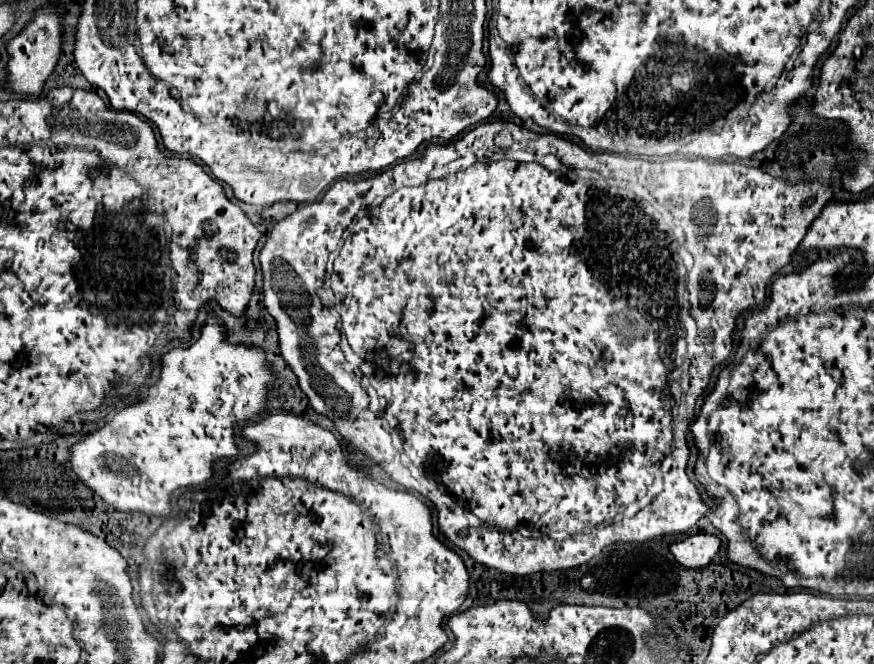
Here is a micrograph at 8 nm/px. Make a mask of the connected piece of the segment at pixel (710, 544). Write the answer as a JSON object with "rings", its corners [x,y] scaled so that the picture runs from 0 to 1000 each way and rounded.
{"rings":[[[788,806],[779,815],[772,815],[765,821],[768,833],[772,836],[772,842],[788,857],[797,857],[797,854],[807,854],[814,848],[814,842],[820,836],[825,815],[818,806]]]}

